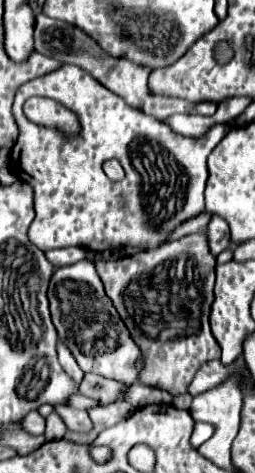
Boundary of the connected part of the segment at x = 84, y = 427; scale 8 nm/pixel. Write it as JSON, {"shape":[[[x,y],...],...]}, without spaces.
{"shape":[[[57,404],[55,410],[59,412],[59,416],[63,418],[65,426],[71,430],[71,432],[91,432],[93,430],[93,424],[91,424],[91,418],[87,416],[85,410],[77,410],[73,406],[67,406],[67,404]]]}

